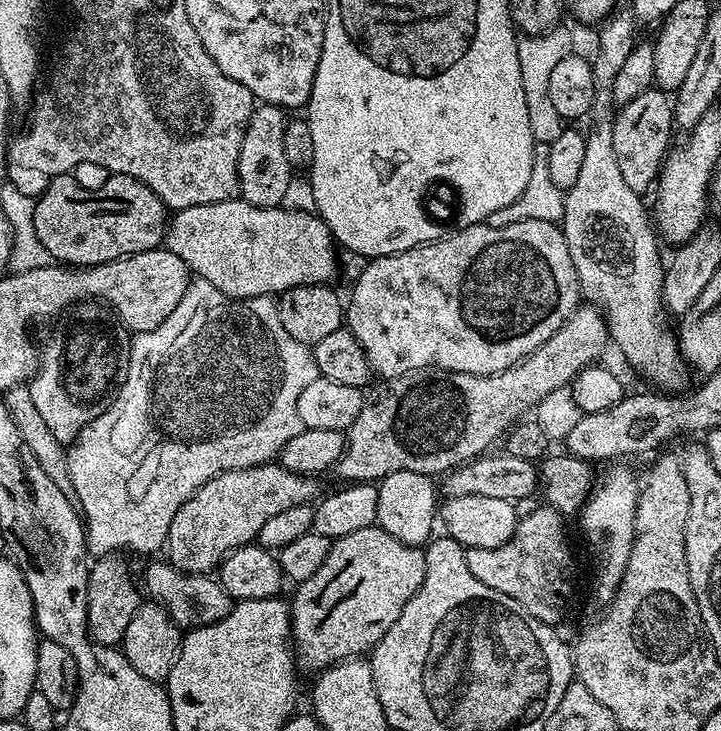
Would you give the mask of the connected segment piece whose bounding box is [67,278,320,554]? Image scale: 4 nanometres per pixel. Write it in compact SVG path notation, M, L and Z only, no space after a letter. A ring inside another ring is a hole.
M199 278L193 279L182 302L174 306L170 318L166 318L162 326L154 326L154 330L137 332L131 337L128 345L128 372L124 376L124 383L113 395L104 412L95 416L82 429L67 449L68 480L72 483L71 491L74 496L76 491L75 499L82 513L89 553L112 554L117 550L124 550L120 548L133 548L136 552L152 552L148 554L159 553L156 551L159 548L161 551L167 545L170 522L174 522L178 506L182 506L182 502L190 499L203 484L210 482L210 478L230 470L267 464L279 457L286 442L298 435L302 429L298 418L298 397L302 395L302 390L306 390L306 386L310 386L310 382L314 382L319 376L320 371L312 357L311 347L286 334L278 314L278 303L273 297L255 296L249 300L235 300L222 294L222 290L210 286L210 282Z

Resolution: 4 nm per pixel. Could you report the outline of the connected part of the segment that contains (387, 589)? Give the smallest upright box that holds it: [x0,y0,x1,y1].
[290,526,426,670]

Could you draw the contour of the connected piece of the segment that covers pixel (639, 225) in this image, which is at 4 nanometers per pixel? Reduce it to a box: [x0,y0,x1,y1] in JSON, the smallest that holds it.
[562,11,686,390]

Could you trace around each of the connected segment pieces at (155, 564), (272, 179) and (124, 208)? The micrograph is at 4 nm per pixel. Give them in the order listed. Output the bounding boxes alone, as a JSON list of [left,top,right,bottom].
[[143,558,234,630],[238,103,294,208],[34,174,166,266]]

